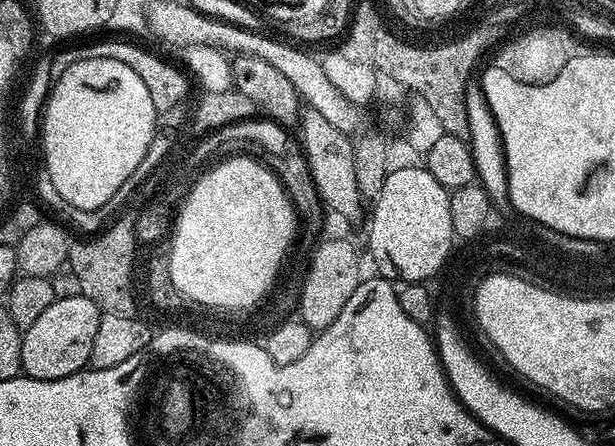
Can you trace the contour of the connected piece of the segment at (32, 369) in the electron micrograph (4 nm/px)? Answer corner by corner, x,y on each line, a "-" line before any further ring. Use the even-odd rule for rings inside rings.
86,297
57,298
51,303
51,307
47,307
47,311
43,311
43,315
39,315
39,319
35,319
35,323
31,323
29,329
24,330
21,338
21,373
40,381
54,381
72,373
80,373
89,365
91,343
95,343
95,331
99,327
101,315
97,305

